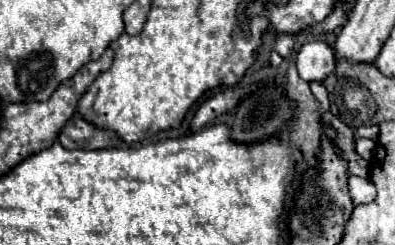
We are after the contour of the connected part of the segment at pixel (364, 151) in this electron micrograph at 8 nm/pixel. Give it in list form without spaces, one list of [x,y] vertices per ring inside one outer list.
[[[369,138],[357,140],[357,154],[359,154],[363,160],[371,160],[371,158],[373,158],[373,140],[369,140]]]

